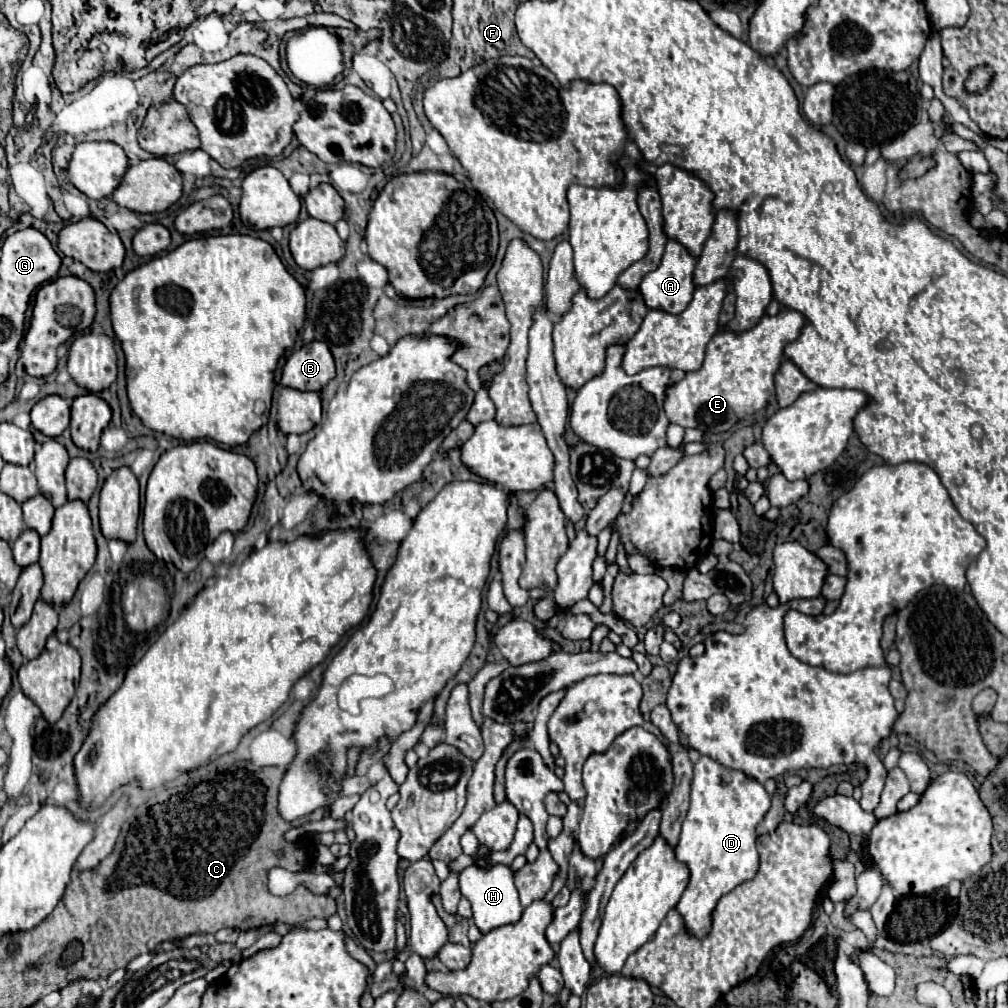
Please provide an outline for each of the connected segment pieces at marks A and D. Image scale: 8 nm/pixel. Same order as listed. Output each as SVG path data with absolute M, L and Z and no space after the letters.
M669 240L659 268L653 270L653 272L649 272L641 280L641 284L639 284L639 290L641 290L647 306L649 308L667 310L671 314L681 314L687 308L687 304L691 302L691 298L693 298L693 290L695 290L693 270L695 270L695 264L697 264L697 258L681 242Z
M701 756L695 764L695 776L693 776L693 786L691 786L691 806L683 822L681 838L679 844L675 846L677 860L685 862L691 870L691 880L687 890L683 892L677 910L685 920L685 926L691 934L697 938L707 936L711 928L711 912L717 904L717 900L723 894L729 894L735 886L751 880L757 874L759 868L759 854L757 854L757 824L763 820L767 810L771 808L771 796L765 792L763 784L751 776L747 776L741 770L731 770L715 760Z

